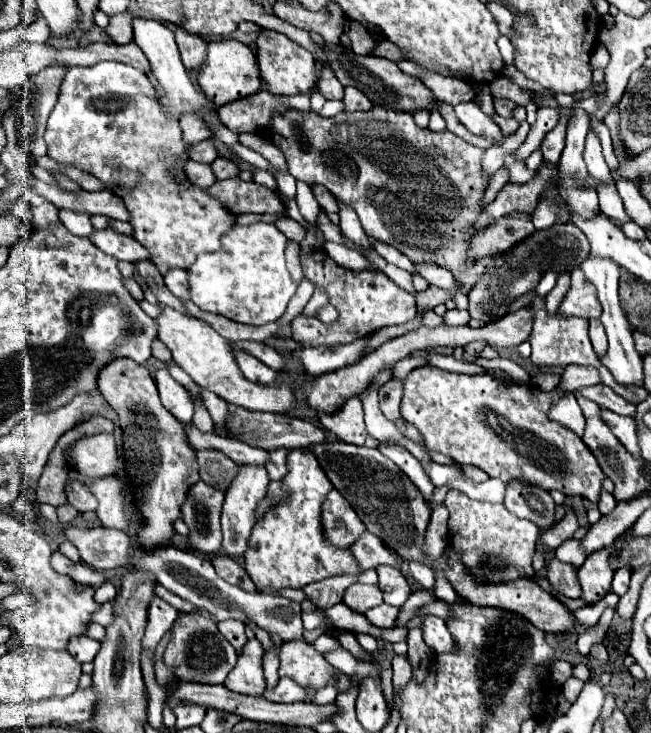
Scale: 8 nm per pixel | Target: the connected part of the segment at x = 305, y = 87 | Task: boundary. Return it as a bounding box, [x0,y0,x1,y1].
[257,30,315,96]

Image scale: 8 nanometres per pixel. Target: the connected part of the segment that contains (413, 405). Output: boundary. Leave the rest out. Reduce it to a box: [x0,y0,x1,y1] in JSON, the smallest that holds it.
[401,366,607,502]

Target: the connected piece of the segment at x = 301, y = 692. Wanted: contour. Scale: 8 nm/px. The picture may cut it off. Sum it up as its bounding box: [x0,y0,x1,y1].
[263,678,307,702]

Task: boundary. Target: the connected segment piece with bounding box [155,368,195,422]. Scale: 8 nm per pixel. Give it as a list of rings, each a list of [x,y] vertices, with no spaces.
[[[161,368],[155,372],[155,380],[157,380],[157,388],[161,394],[161,402],[163,406],[179,420],[179,422],[191,422],[193,420],[193,402],[189,392],[171,378],[171,374]]]

